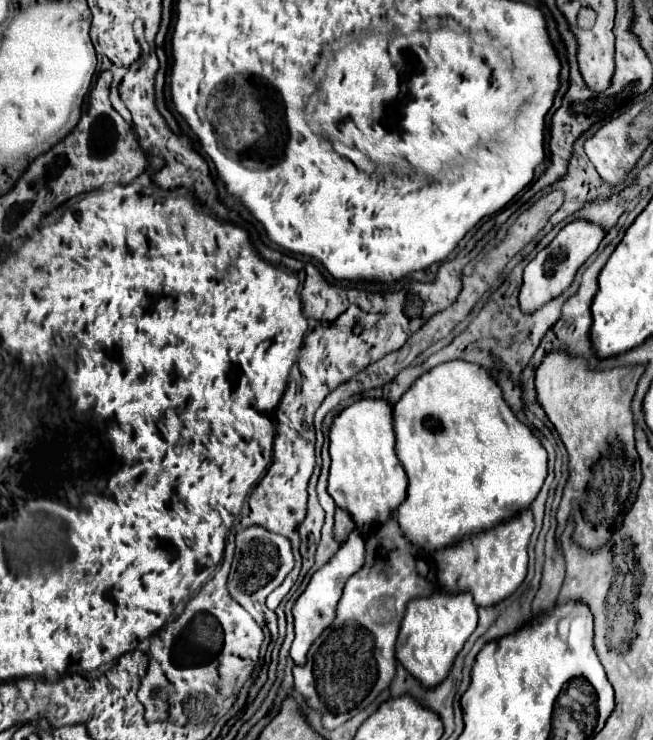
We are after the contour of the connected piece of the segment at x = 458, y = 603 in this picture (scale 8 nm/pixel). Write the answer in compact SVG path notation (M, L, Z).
M437 591L431 599L413 599L407 605L405 619L401 623L395 657L423 687L433 689L447 679L457 653L463 649L475 627L477 607L471 597L445 597L445 593Z

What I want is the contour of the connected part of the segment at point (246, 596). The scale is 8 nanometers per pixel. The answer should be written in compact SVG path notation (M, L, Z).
M249 525L245 529L241 529L235 537L235 557L231 563L231 573L229 573L229 593L231 597L245 607L245 611L251 613L251 617L257 621L257 625L265 631L265 641L271 643L271 635L269 629L265 625L265 617L263 617L263 607L265 607L265 599L267 595L281 585L281 581L287 577L287 573L293 569L295 559L293 559L293 547L291 541L279 533L273 533L261 525Z

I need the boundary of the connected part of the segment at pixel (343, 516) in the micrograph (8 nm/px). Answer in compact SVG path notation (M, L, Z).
M337 509L337 513L335 513L335 525L333 525L333 537L339 543L343 543L351 531L353 531L353 519L343 509Z

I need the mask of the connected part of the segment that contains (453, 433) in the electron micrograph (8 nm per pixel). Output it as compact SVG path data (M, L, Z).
M451 361L419 377L393 405L397 457L407 473L407 497L397 509L405 539L427 557L469 535L485 533L529 509L547 477L547 451L501 397L499 385L477 365Z

